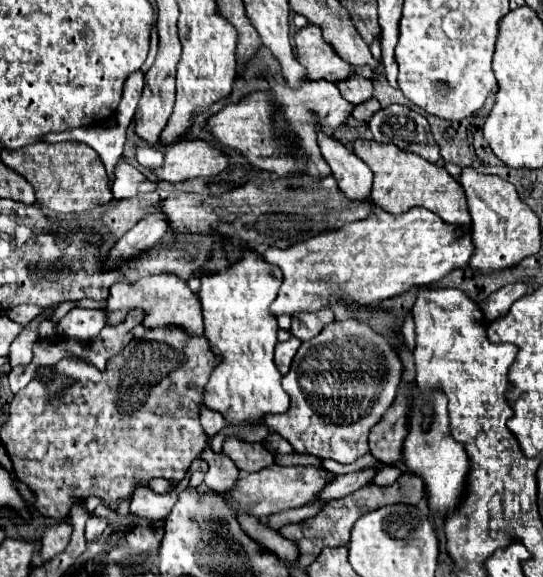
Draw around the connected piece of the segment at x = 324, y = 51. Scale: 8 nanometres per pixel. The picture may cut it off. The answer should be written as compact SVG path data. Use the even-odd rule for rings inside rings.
M310 23L304 29L296 31L294 45L298 49L298 61L306 67L308 77L312 81L344 81L354 71L354 67L348 61L344 61L334 51L334 47L324 39L322 29L318 25Z

